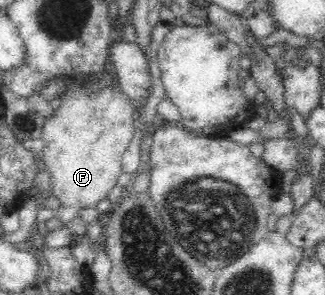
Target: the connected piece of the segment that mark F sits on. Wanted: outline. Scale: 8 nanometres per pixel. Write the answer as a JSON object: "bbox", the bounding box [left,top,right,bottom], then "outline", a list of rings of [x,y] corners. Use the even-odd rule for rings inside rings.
{"bbox":[41,76,137,225],"outline":[[[113,76],[103,78],[98,86],[91,83],[82,88],[70,87],[65,92],[62,104],[53,109],[52,114],[45,119],[45,125],[41,134],[44,142],[43,157],[45,168],[50,170],[53,195],[58,198],[62,207],[53,211],[54,218],[64,225],[70,223],[79,216],[79,211],[84,208],[95,208],[100,201],[106,199],[106,195],[117,185],[117,179],[122,174],[122,155],[132,140],[136,128],[137,111],[131,99],[118,87]]]}

